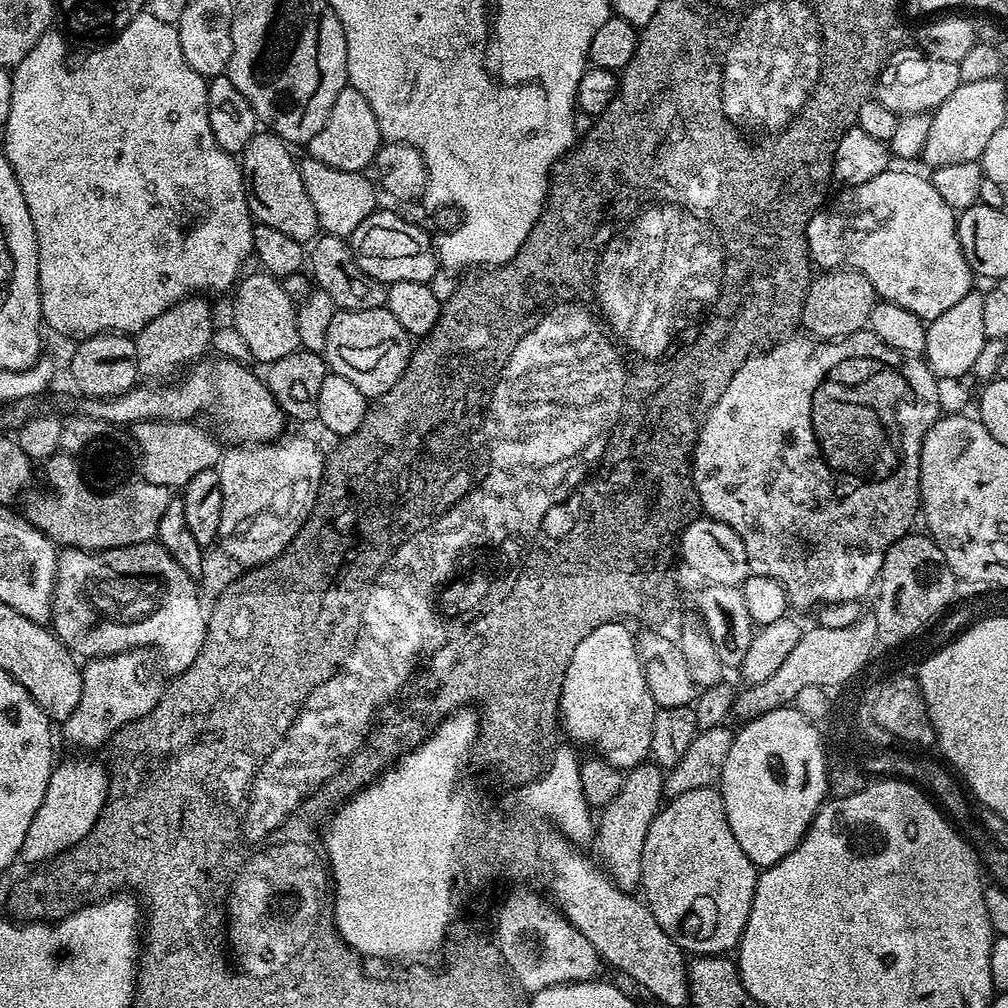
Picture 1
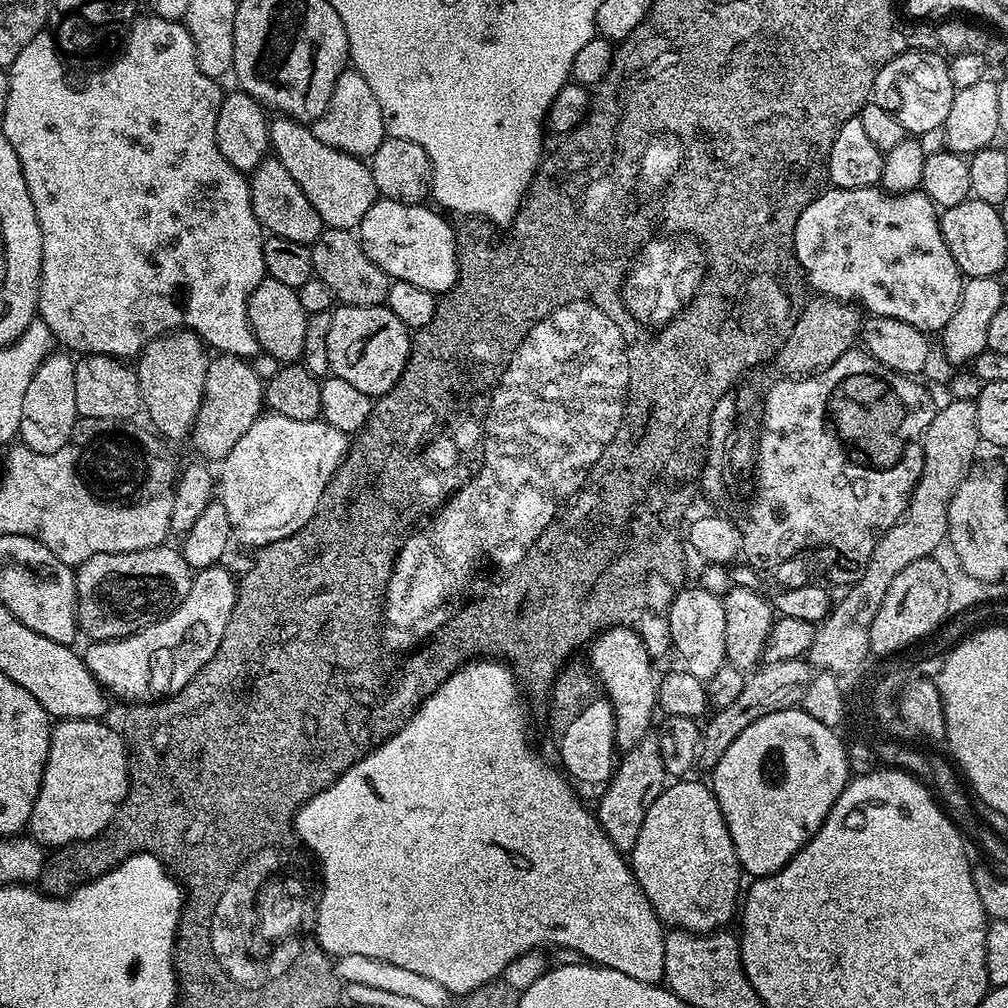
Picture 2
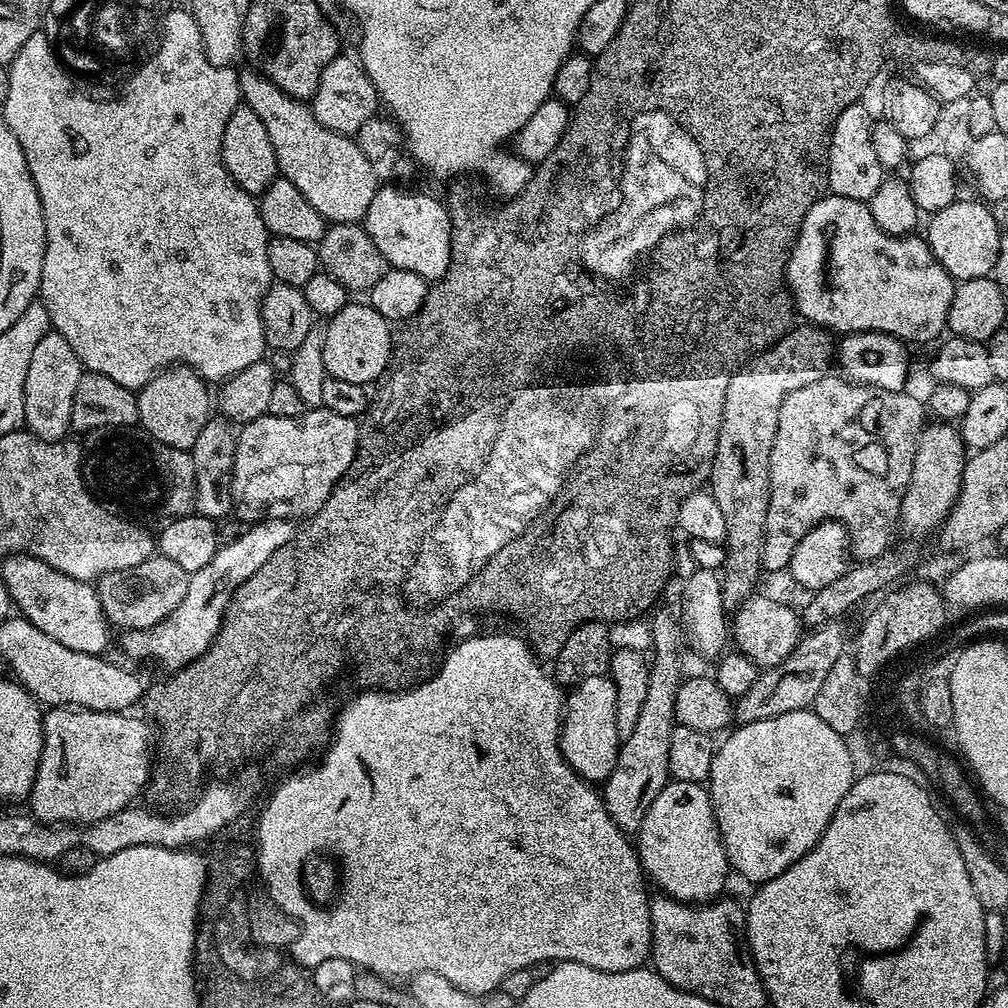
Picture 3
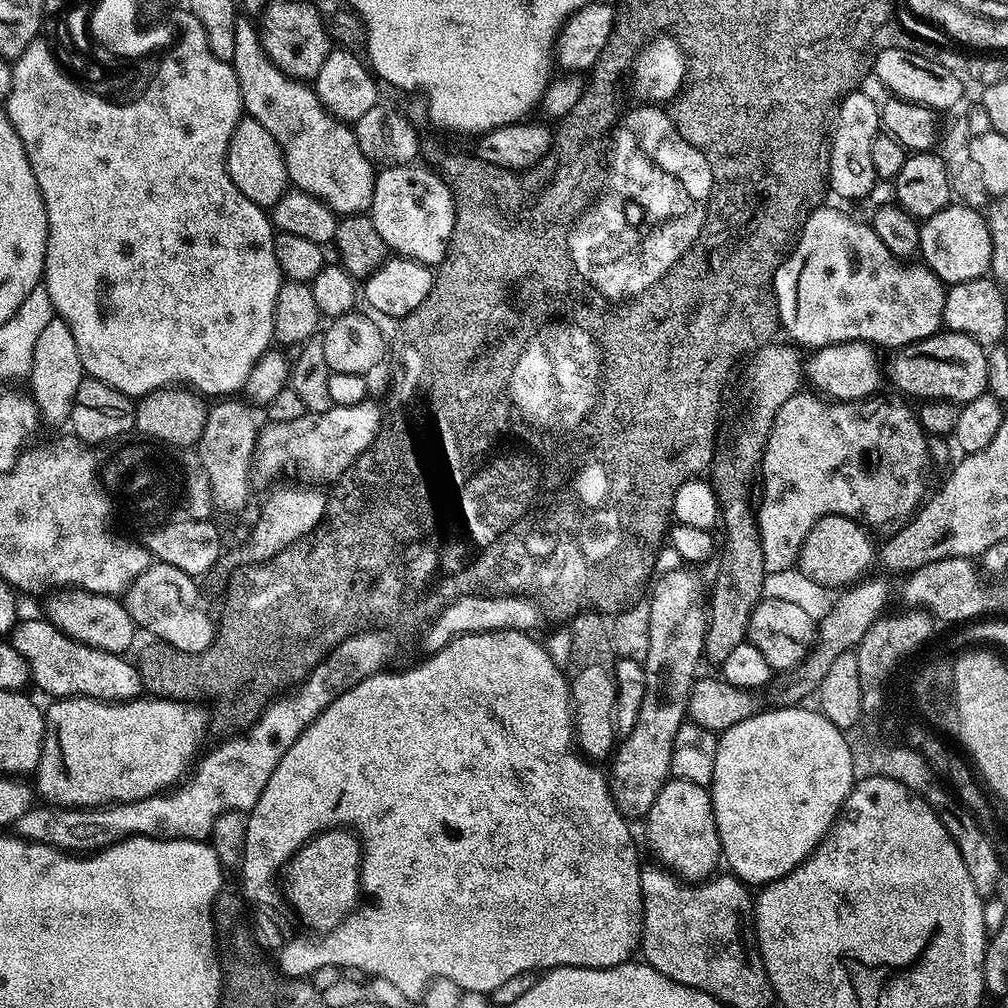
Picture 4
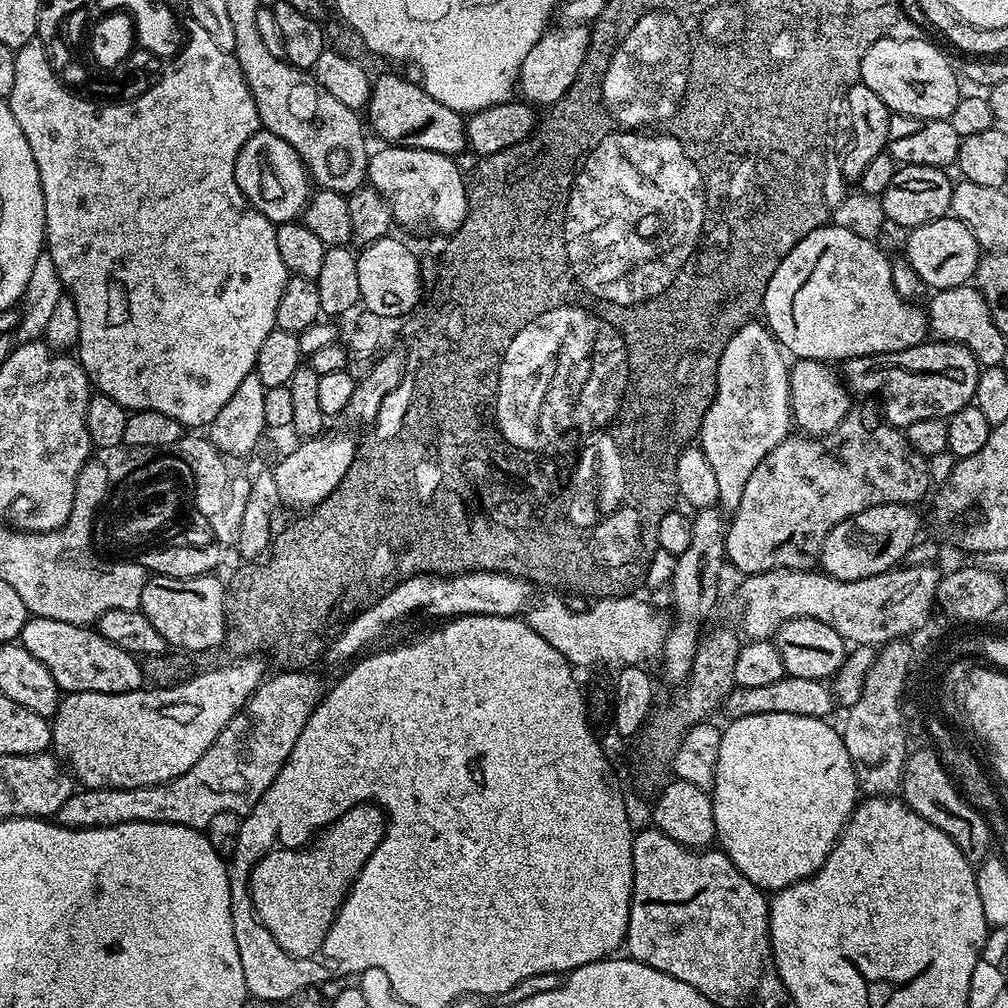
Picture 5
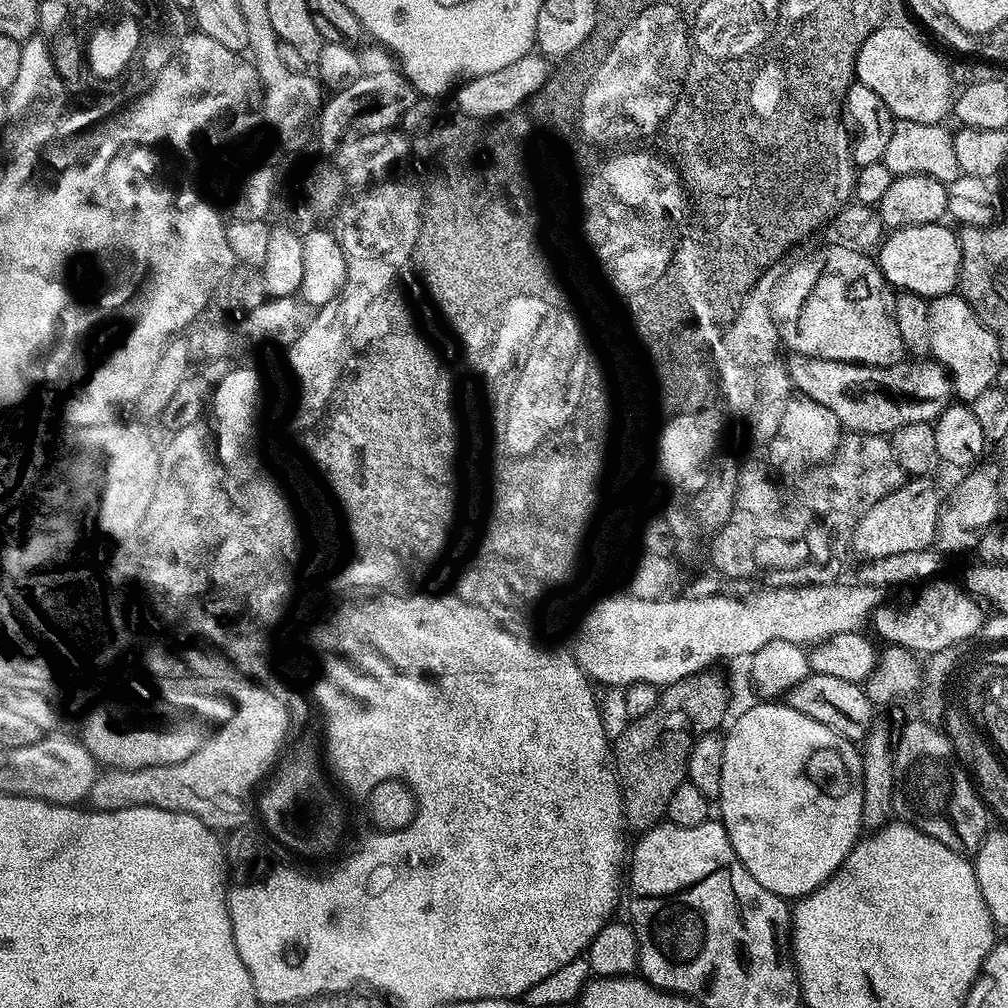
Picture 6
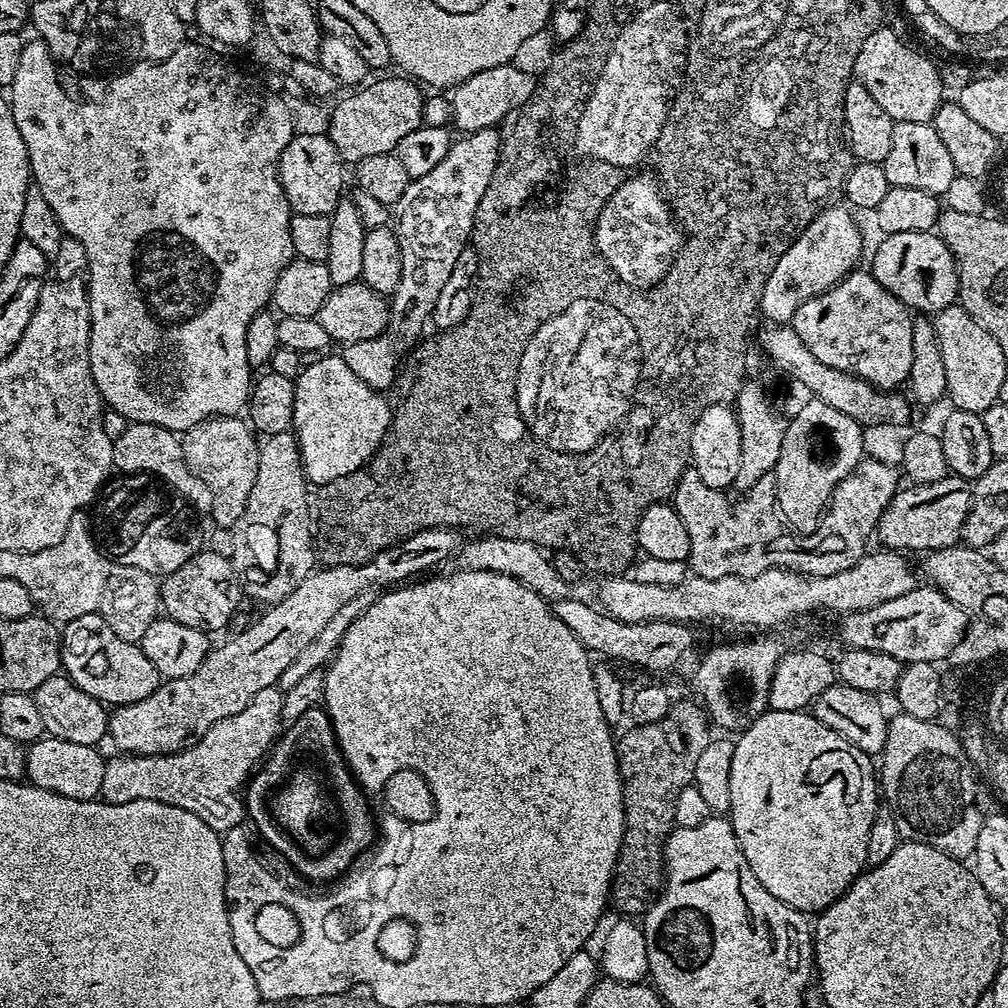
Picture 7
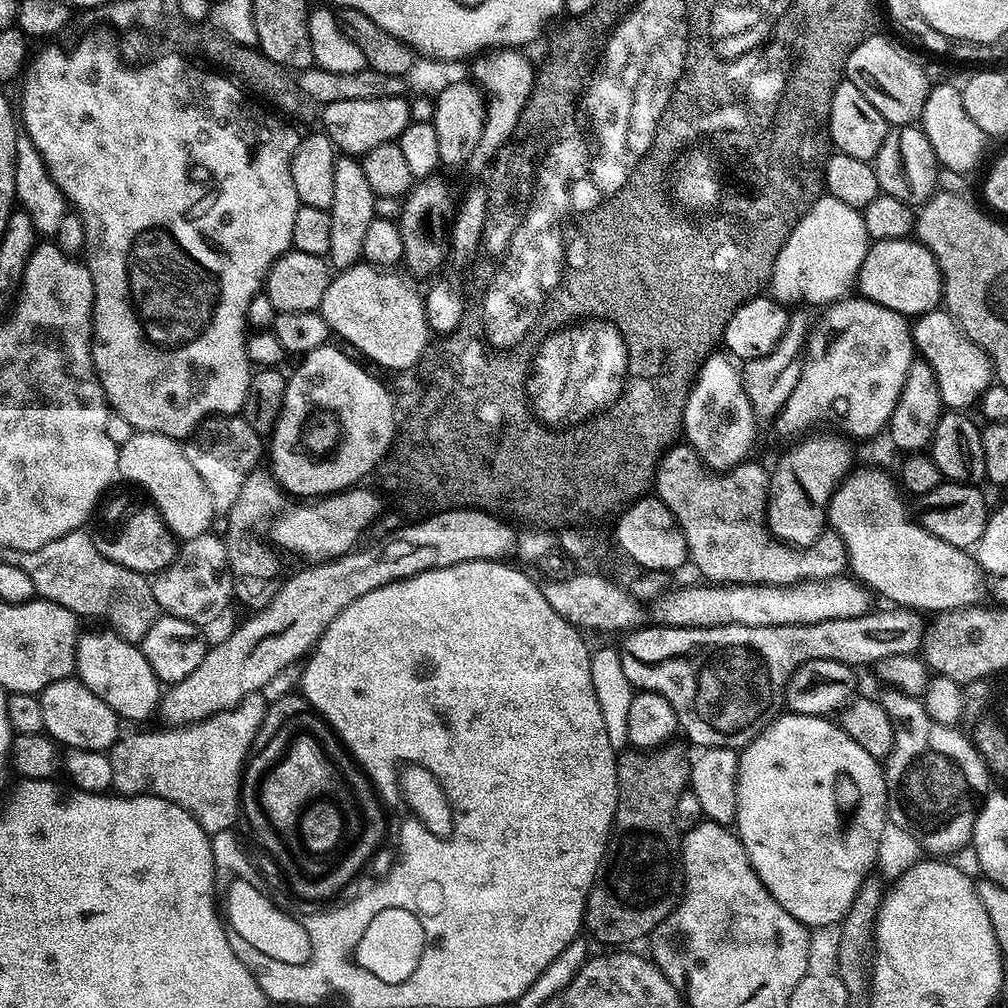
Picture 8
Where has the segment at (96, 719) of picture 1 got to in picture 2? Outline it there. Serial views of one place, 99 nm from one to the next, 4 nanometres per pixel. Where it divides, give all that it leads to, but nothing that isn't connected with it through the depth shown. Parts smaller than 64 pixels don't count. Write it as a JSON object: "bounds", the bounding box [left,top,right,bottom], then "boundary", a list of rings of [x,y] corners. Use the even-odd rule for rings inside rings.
{"bounds":[82,566,238,704],"boundary":[[[217,566],[214,568],[201,568],[192,577],[192,588],[186,594],[186,598],[180,604],[176,605],[167,616],[155,620],[153,624],[148,624],[145,628],[139,628],[134,634],[123,636],[117,640],[93,640],[87,646],[88,649],[83,649],[82,655],[84,664],[94,674],[94,678],[100,683],[100,687],[104,689],[105,693],[111,694],[113,697],[121,696],[122,699],[128,700],[127,702],[135,702],[137,704],[147,704],[149,702],[159,702],[165,699],[167,690],[175,690],[186,686],[186,682],[190,682],[190,678],[194,678],[194,674],[198,674],[198,670],[202,670],[202,666],[206,666],[206,662],[210,662],[210,658],[214,658],[214,650],[218,650],[218,646],[222,642],[222,634],[226,634],[226,622],[230,622],[230,614],[236,605],[236,594],[238,591],[238,580],[234,575],[224,569],[224,566]]]}

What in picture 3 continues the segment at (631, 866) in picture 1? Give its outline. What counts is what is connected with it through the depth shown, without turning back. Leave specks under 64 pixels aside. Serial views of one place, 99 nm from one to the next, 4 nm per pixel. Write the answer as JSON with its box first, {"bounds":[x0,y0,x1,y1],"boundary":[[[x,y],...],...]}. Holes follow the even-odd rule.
{"bounds":[602,611,686,834],"boundary":[[[657,611],[652,620],[652,656],[648,669],[646,702],[642,702],[642,711],[638,722],[629,736],[623,737],[617,765],[608,780],[602,784],[604,805],[610,818],[626,834],[639,833],[642,818],[650,810],[650,802],[658,798],[670,779],[668,763],[670,762],[670,734],[676,728],[674,698],[682,683],[680,676],[680,651],[686,648],[683,623],[677,613]]]}

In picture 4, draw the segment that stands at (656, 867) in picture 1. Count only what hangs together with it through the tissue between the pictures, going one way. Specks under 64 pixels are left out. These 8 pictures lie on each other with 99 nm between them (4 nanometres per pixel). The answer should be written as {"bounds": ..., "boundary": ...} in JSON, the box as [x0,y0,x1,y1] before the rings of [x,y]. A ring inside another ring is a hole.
{"bounds":[646,778,722,882],"boundary":[[[675,778],[662,786],[654,806],[650,806],[646,817],[648,844],[666,868],[686,882],[709,879],[717,871],[716,863],[722,860],[718,826],[712,809],[712,794],[709,789],[694,786]]]}

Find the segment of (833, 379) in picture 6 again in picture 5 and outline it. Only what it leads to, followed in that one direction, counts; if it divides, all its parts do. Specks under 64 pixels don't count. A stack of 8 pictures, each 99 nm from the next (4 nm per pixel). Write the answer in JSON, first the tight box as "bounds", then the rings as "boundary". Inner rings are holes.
{"bounds":[842,342,982,430],"boundary":[[[925,342],[906,350],[855,356],[852,360],[845,360],[842,364],[842,379],[857,397],[880,396],[884,403],[883,419],[893,427],[905,430],[912,423],[922,422],[923,419],[945,419],[953,416],[958,410],[973,403],[981,371],[982,365],[974,358],[974,354],[970,354],[970,350],[961,344]]]}

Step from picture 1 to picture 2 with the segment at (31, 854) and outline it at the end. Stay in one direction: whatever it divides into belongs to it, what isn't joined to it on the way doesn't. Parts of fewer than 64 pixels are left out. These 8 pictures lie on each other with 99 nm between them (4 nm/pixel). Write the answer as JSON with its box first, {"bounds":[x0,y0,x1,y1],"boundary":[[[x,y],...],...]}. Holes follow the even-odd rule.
{"bounds":[27,719,130,850],"boundary":[[[103,719],[62,720],[53,727],[50,738],[48,761],[42,774],[42,787],[34,802],[34,810],[28,819],[27,831],[32,839],[44,845],[45,849],[55,850],[75,846],[81,840],[92,840],[95,836],[107,833],[108,825],[116,816],[120,803],[128,797],[130,777],[128,774],[128,746],[124,737]]]}

